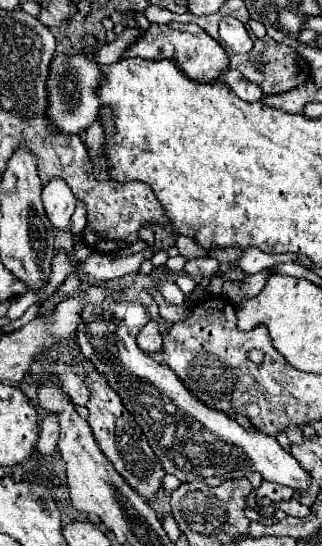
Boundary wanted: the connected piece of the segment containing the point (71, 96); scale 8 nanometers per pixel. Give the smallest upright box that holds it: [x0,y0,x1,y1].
[46,29,142,133]

